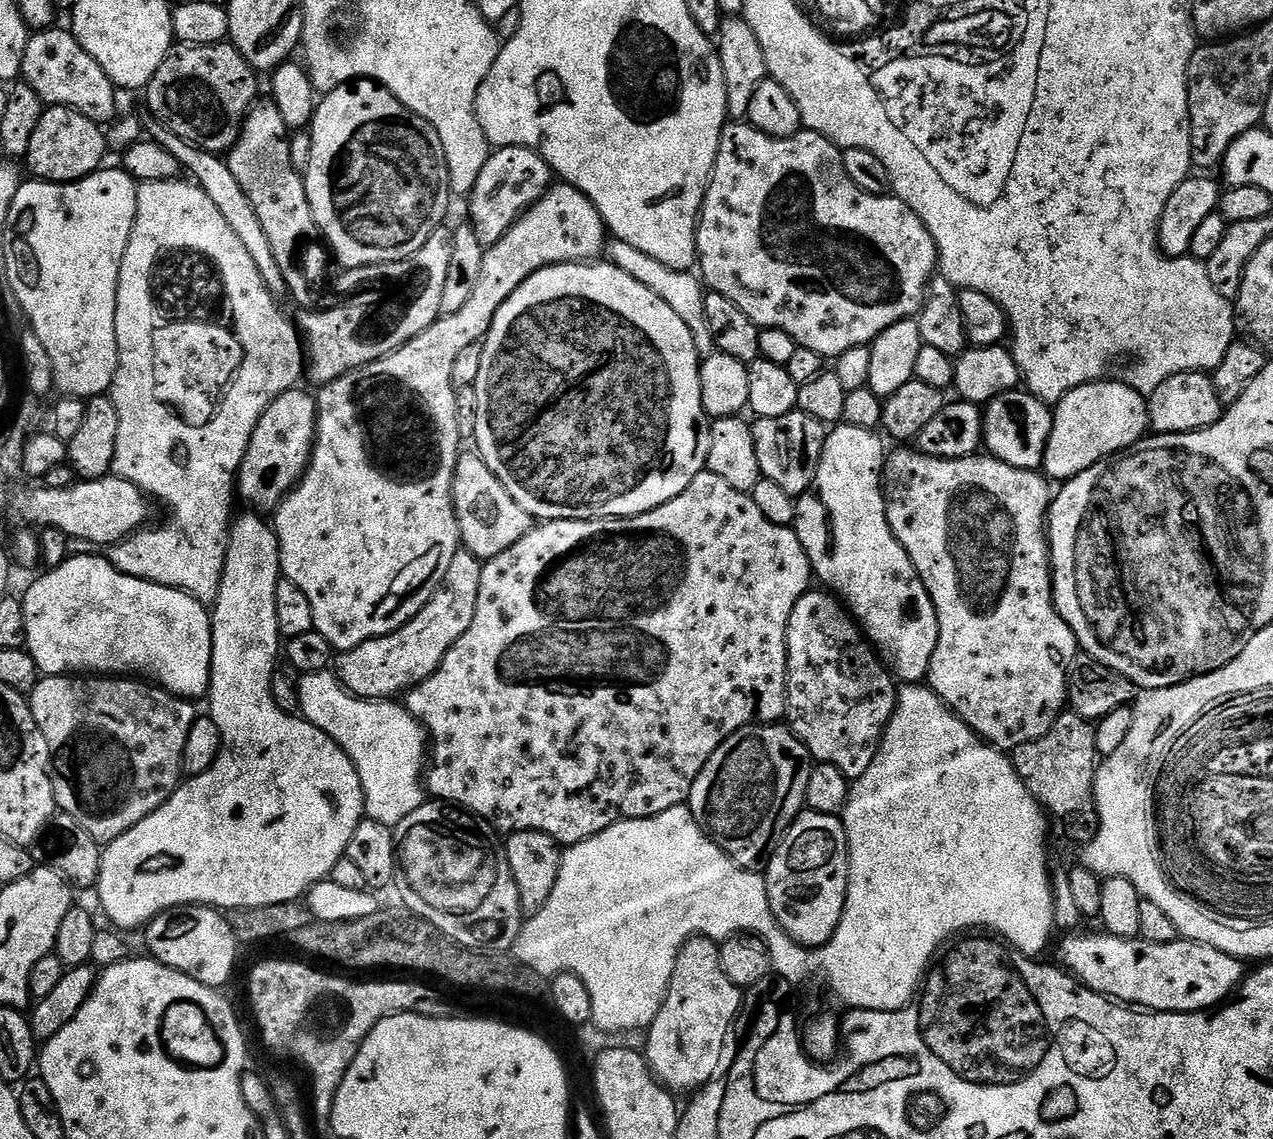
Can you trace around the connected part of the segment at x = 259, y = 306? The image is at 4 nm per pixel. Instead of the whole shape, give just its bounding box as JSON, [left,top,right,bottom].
[106,178,306,602]

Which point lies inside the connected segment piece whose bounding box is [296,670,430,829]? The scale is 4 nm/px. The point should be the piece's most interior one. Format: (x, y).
(389, 748)

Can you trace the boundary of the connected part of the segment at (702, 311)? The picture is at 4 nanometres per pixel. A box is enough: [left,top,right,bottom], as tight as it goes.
[606,238,717,358]

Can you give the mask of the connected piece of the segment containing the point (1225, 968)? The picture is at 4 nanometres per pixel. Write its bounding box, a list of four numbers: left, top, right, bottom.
[1060,934,1246,1012]

